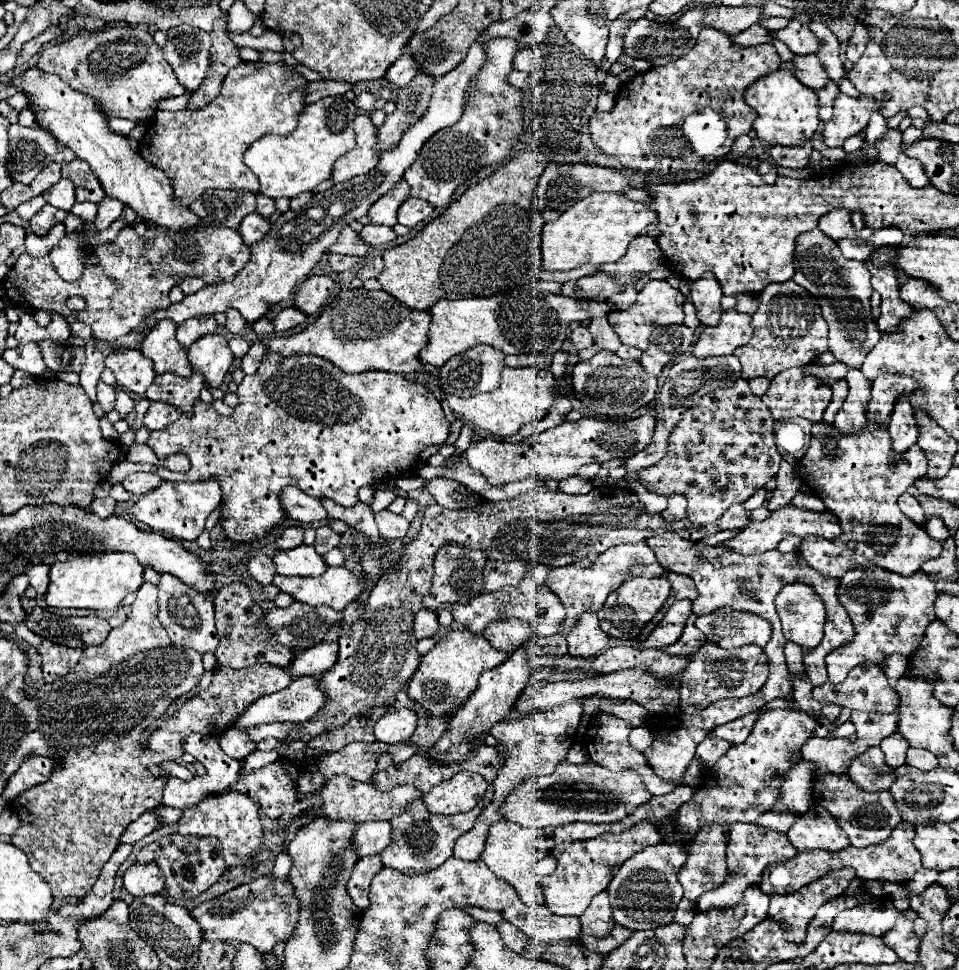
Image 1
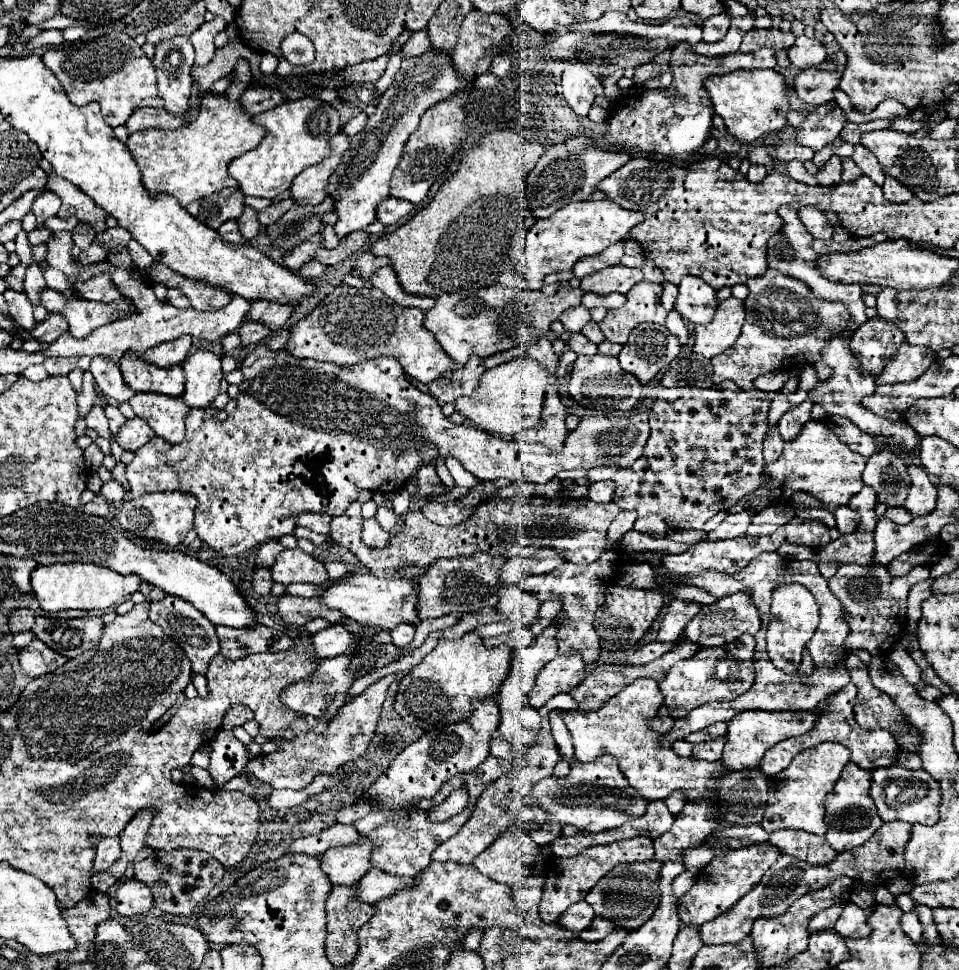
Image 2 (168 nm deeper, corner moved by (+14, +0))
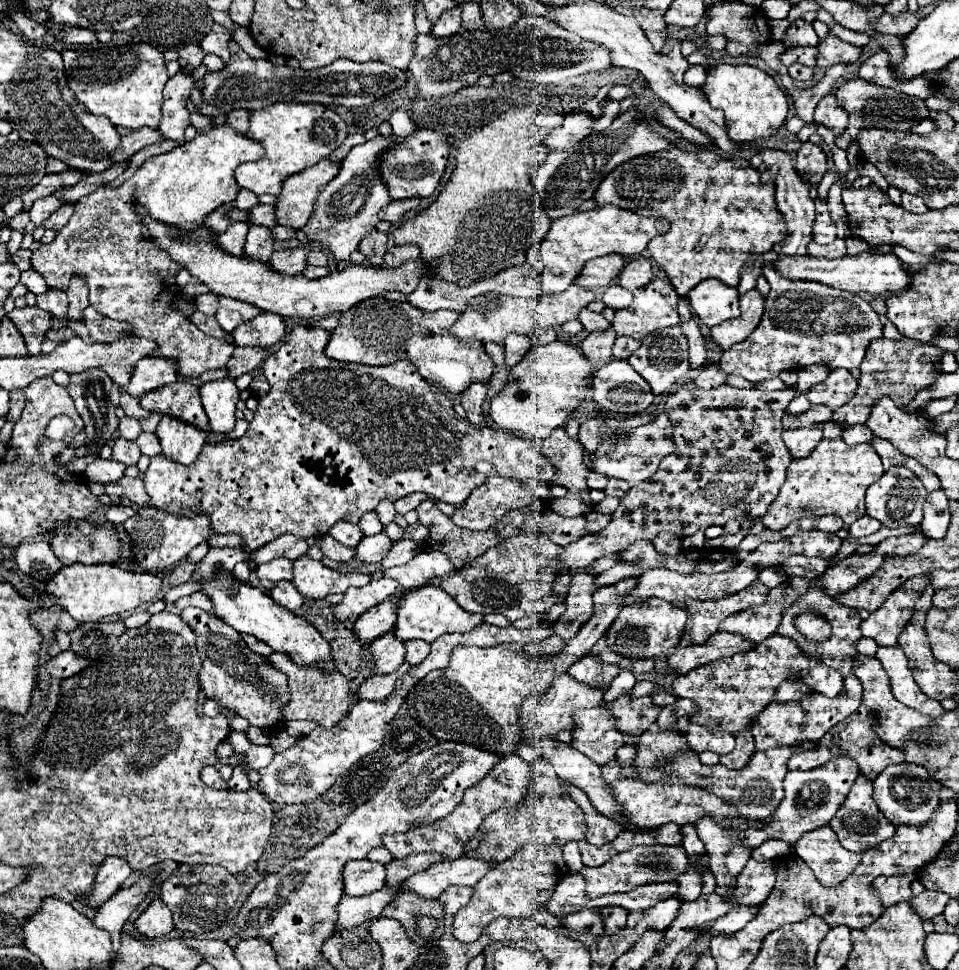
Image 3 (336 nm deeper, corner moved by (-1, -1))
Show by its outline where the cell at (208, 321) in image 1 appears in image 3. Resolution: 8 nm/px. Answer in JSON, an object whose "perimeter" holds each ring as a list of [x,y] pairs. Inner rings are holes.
{"perimeter":[[[145,357],[139,361],[135,367],[135,373],[129,381],[127,387],[121,391],[131,393],[133,397],[141,397],[143,393],[163,387],[167,383],[177,381],[177,363],[173,359],[163,359],[163,357]]]}

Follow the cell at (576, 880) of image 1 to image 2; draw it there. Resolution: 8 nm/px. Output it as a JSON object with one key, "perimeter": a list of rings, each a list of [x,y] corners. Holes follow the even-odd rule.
{"perimeter":[[[632,838],[632,840],[618,840],[606,846],[592,846],[586,848],[580,856],[576,858],[556,858],[548,866],[548,884],[542,894],[540,902],[540,916],[544,922],[556,922],[558,916],[574,902],[584,900],[588,890],[602,878],[606,876],[614,866],[618,864],[632,864],[632,862],[648,862],[654,858],[654,848],[650,838]]]}

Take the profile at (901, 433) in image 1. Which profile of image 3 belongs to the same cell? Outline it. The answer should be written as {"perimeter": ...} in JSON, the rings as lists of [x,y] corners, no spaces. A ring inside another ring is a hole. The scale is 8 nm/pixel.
{"perimeter":[[[891,467],[883,473],[883,477],[867,489],[867,513],[879,519],[885,527],[901,527],[901,525],[919,525],[923,519],[923,503],[927,497],[927,489],[921,479],[909,471],[907,467]]]}

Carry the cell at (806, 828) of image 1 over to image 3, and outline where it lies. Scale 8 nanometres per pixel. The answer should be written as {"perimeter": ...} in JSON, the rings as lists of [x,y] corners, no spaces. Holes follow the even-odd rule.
{"perimeter":[[[831,827],[803,833],[801,839],[793,845],[793,851],[811,867],[815,877],[827,887],[835,887],[839,881],[843,881],[861,859],[859,855],[849,853],[841,847]]]}

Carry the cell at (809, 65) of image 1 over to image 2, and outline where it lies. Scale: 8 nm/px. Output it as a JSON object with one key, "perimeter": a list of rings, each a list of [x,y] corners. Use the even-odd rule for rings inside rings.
{"perimeter":[[[808,68],[794,78],[794,90],[804,102],[814,106],[834,102],[834,90],[838,90],[840,76],[840,72]]]}

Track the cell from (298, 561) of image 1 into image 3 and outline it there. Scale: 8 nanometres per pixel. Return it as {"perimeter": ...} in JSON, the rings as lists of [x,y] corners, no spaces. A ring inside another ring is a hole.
{"perimeter":[[[303,555],[293,563],[293,583],[307,599],[321,599],[329,593],[345,593],[349,587],[363,587],[371,581],[365,573],[339,573],[325,567],[321,561]]]}

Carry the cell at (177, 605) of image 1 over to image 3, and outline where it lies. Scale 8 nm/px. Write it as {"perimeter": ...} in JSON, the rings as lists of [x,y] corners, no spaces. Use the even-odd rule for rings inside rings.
{"perimeter":[[[189,607],[181,611],[181,619],[197,635],[197,651],[203,659],[203,667],[199,671],[199,683],[205,695],[237,711],[237,715],[245,717],[253,727],[271,731],[273,727],[283,723],[279,709],[289,701],[287,679],[281,673],[267,669],[265,657],[251,653],[251,649],[247,649],[241,635],[235,629],[231,629],[227,623],[219,621],[219,617],[209,615],[207,611],[197,607]]]}

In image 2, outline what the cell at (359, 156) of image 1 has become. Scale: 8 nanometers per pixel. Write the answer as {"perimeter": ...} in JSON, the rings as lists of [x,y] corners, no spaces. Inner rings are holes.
{"perimeter":[[[340,132],[340,134],[332,136],[330,144],[332,144],[330,156],[326,156],[320,164],[306,168],[304,172],[300,172],[300,176],[296,176],[296,180],[292,180],[290,196],[296,204],[300,204],[300,206],[318,206],[326,198],[324,186],[326,186],[330,174],[340,164],[342,154],[348,150],[350,138]]]}

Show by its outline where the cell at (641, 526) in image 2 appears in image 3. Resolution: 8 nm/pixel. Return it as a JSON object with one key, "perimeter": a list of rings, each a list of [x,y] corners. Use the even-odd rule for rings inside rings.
{"perimeter":[[[659,533],[653,539],[653,545],[663,555],[671,555],[671,553],[679,553],[681,551],[681,539],[677,539],[673,533]]]}

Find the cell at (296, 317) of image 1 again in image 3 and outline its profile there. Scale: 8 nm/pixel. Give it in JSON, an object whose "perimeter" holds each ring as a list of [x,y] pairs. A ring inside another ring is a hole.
{"perimeter":[[[235,347],[227,369],[229,369],[229,377],[239,377],[243,373],[253,371],[263,359],[265,359],[265,351],[263,347]]]}

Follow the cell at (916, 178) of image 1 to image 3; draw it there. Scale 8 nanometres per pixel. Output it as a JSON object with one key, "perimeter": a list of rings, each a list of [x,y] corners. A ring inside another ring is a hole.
{"perimeter":[[[903,193],[901,195],[901,207],[911,211],[911,213],[925,213],[927,205],[919,195],[911,195],[911,193]]]}

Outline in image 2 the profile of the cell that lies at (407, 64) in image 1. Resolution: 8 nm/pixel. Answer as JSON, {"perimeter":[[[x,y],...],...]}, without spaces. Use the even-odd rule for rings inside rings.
{"perimeter":[[[418,30],[418,32],[412,32],[412,36],[408,38],[408,42],[404,44],[404,50],[402,50],[402,58],[412,58],[412,56],[420,56],[428,50],[430,46],[430,40],[428,40],[428,30]]]}

